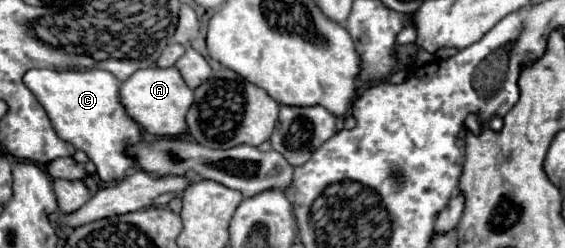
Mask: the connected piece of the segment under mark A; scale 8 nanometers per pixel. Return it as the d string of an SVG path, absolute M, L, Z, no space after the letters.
M147 67L135 71L127 81L121 83L119 89L119 101L125 107L127 115L139 123L145 131L157 135L157 137L177 137L187 129L185 115L191 107L191 89L183 81L181 73L175 67Z

